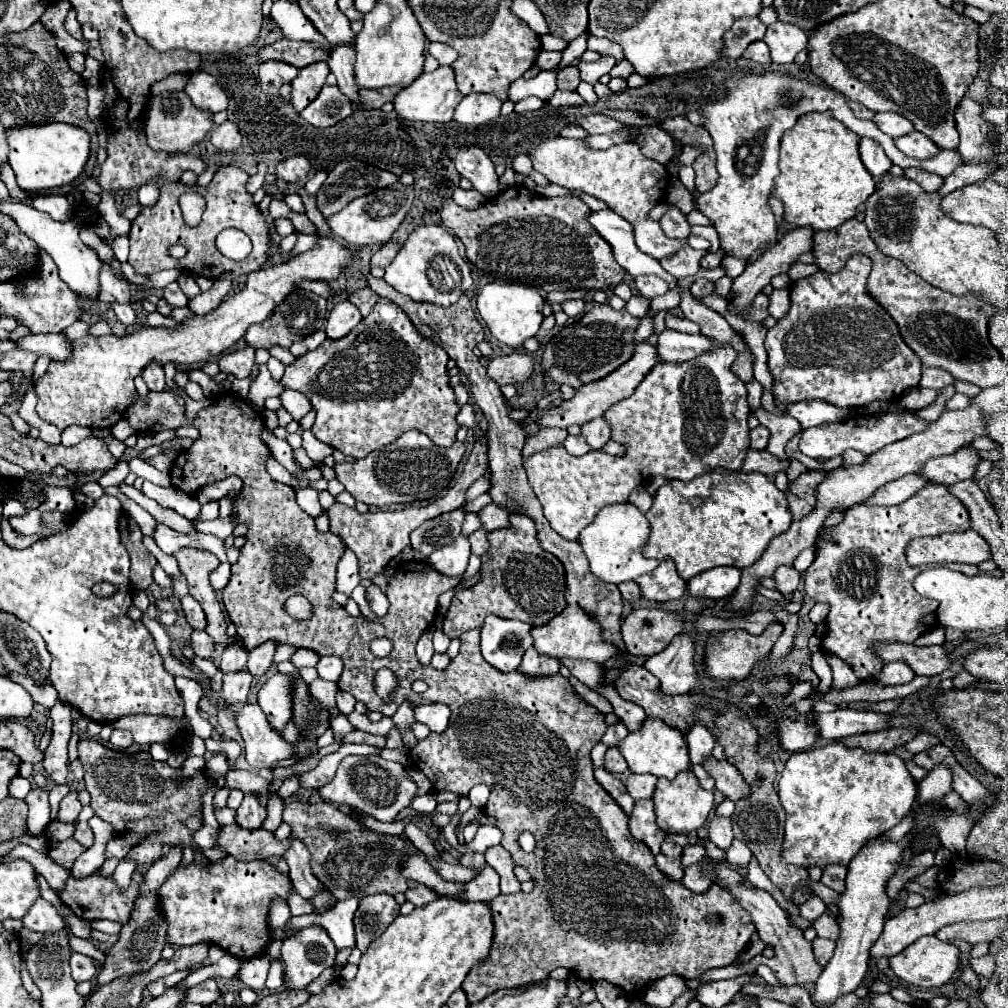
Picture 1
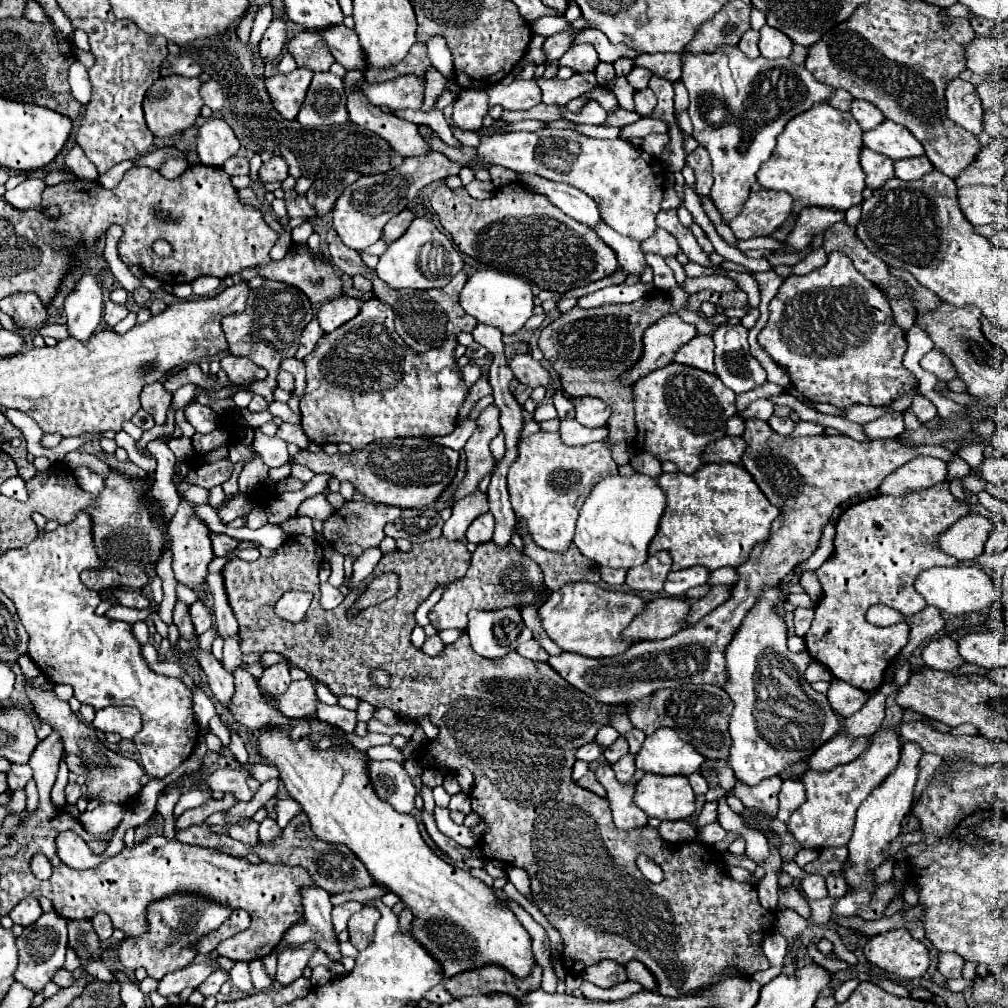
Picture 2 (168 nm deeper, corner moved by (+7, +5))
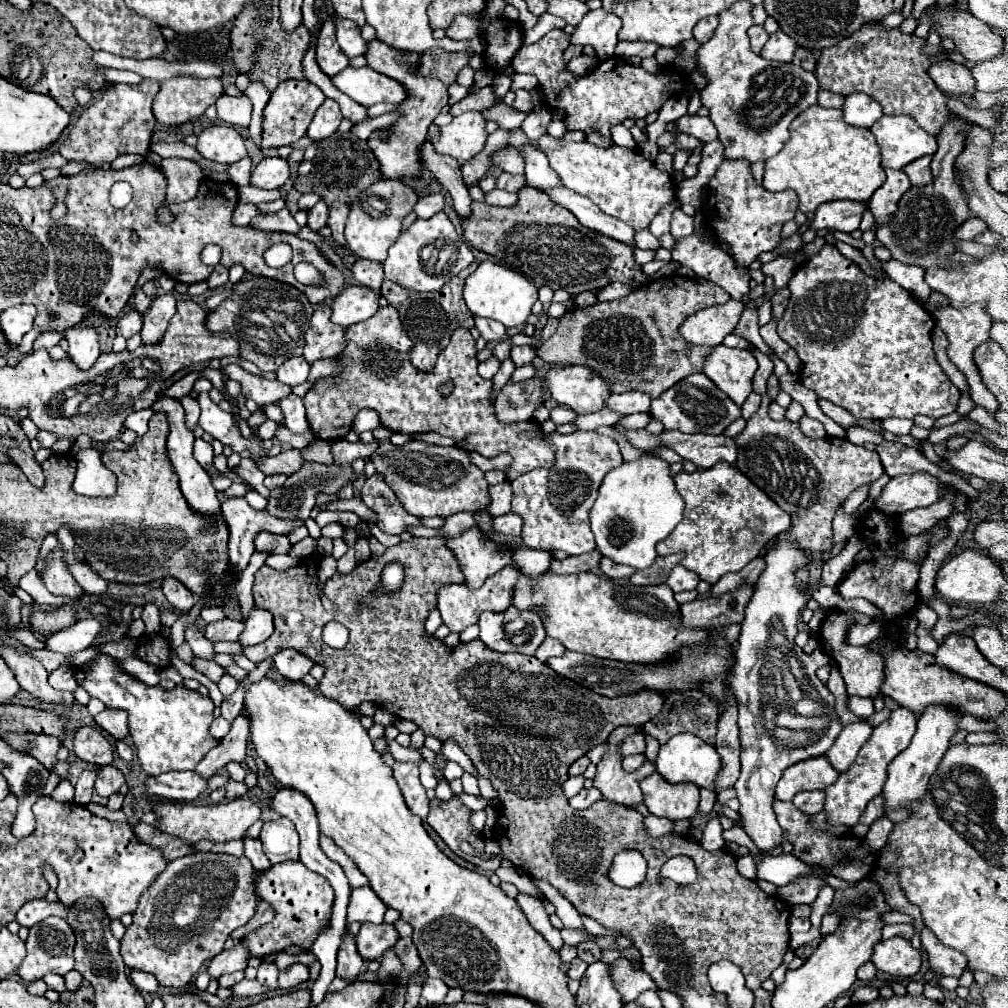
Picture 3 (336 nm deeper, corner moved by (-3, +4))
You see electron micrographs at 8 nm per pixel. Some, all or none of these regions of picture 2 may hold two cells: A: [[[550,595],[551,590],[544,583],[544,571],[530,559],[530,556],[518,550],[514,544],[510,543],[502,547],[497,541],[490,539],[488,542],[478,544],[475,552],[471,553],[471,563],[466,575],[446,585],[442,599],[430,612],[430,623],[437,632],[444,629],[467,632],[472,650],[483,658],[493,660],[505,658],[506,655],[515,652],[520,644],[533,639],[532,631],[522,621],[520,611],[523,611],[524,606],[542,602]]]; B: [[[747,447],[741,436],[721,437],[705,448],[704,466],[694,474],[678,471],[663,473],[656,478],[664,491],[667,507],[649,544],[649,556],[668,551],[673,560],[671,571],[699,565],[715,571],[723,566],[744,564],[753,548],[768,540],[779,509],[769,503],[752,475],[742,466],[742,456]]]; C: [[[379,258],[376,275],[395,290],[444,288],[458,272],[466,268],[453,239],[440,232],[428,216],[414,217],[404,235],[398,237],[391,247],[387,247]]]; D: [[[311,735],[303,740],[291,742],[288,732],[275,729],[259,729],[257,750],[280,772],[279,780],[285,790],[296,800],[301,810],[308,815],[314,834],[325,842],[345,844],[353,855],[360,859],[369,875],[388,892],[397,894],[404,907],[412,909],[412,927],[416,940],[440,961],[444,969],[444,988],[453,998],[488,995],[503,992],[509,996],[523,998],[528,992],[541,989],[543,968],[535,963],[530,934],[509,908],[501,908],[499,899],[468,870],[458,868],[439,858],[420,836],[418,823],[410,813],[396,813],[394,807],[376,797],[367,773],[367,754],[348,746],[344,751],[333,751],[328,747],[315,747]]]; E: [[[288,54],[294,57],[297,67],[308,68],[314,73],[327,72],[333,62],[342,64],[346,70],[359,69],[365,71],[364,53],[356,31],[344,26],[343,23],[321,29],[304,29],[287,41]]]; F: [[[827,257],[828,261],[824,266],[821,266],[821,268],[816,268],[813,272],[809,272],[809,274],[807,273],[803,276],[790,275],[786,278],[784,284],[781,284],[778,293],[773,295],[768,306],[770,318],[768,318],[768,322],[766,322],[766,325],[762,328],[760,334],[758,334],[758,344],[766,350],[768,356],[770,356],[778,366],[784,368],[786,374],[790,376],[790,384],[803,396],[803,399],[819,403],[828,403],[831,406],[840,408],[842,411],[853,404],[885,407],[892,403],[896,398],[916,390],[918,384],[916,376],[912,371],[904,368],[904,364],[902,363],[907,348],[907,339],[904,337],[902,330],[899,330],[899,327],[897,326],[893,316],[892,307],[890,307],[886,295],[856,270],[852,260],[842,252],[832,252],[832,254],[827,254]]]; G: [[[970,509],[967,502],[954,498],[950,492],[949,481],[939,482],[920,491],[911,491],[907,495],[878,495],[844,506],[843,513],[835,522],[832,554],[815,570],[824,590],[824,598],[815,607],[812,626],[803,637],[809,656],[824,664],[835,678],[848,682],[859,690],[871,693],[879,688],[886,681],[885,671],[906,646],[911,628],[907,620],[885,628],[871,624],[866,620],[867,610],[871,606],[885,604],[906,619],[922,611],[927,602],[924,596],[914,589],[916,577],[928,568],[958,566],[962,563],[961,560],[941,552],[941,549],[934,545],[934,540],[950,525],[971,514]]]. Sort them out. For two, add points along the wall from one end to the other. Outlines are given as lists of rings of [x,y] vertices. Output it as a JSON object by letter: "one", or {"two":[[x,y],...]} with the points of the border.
{"A":{"two":[[519,611],[515,607],[490,610],[473,609],[466,616],[468,621],[465,630]]},"B":{"two":[[705,463],[723,462],[740,463]]},"C":"one","D":{"two":[[534,962],[525,977],[518,977],[499,964],[488,963],[456,973],[445,979]]},"E":{"two":[[310,31],[316,32],[325,41],[329,52],[335,60]]},"F":"one","G":"one"}

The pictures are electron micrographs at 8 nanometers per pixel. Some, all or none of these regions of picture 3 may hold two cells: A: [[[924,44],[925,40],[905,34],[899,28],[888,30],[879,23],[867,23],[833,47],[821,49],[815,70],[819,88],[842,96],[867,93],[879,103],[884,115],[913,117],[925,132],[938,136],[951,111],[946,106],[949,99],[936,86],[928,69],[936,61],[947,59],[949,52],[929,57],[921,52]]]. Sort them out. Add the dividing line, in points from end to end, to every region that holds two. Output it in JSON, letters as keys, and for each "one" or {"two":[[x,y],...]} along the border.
{"A":"one"}

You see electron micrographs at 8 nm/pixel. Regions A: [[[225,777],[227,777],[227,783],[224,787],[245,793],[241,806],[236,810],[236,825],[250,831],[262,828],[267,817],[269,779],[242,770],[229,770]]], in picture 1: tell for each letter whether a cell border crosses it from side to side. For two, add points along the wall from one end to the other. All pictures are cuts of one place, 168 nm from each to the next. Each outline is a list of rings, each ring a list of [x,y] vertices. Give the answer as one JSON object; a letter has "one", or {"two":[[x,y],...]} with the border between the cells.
{"A":{"two":[[245,794],[251,792],[265,807]]}}

